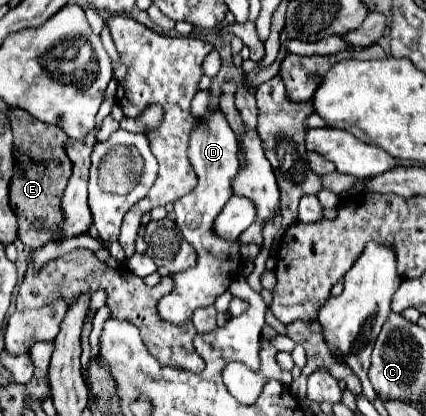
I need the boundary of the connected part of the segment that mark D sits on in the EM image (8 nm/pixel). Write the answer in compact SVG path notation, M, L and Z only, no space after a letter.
M222 112L210 114L206 120L198 124L198 128L192 130L190 146L188 146L188 158L198 174L198 186L192 190L192 194L186 194L174 204L176 214L176 226L182 230L184 238L194 246L196 250L196 266L192 266L186 272L170 274L174 280L174 290L160 298L158 302L158 314L162 320L182 326L192 318L192 312L202 306L212 306L214 300L228 290L228 286L234 282L234 278L242 270L242 256L240 256L240 240L222 240L218 234L214 234L214 220L218 218L220 210L228 202L232 192L232 180L240 170L238 158L238 140L228 126Z

